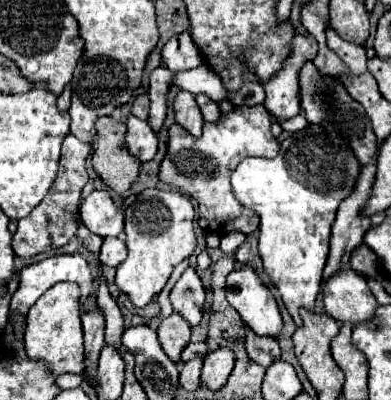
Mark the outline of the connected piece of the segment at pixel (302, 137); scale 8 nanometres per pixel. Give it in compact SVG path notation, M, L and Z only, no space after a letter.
M309 125L281 141L277 157L247 157L231 175L235 199L243 207L257 211L261 219L259 255L263 269L297 325L301 325L299 307L315 307L329 253L331 225L339 203L349 195L347 181L353 191L359 167L357 157L343 137L329 127Z

